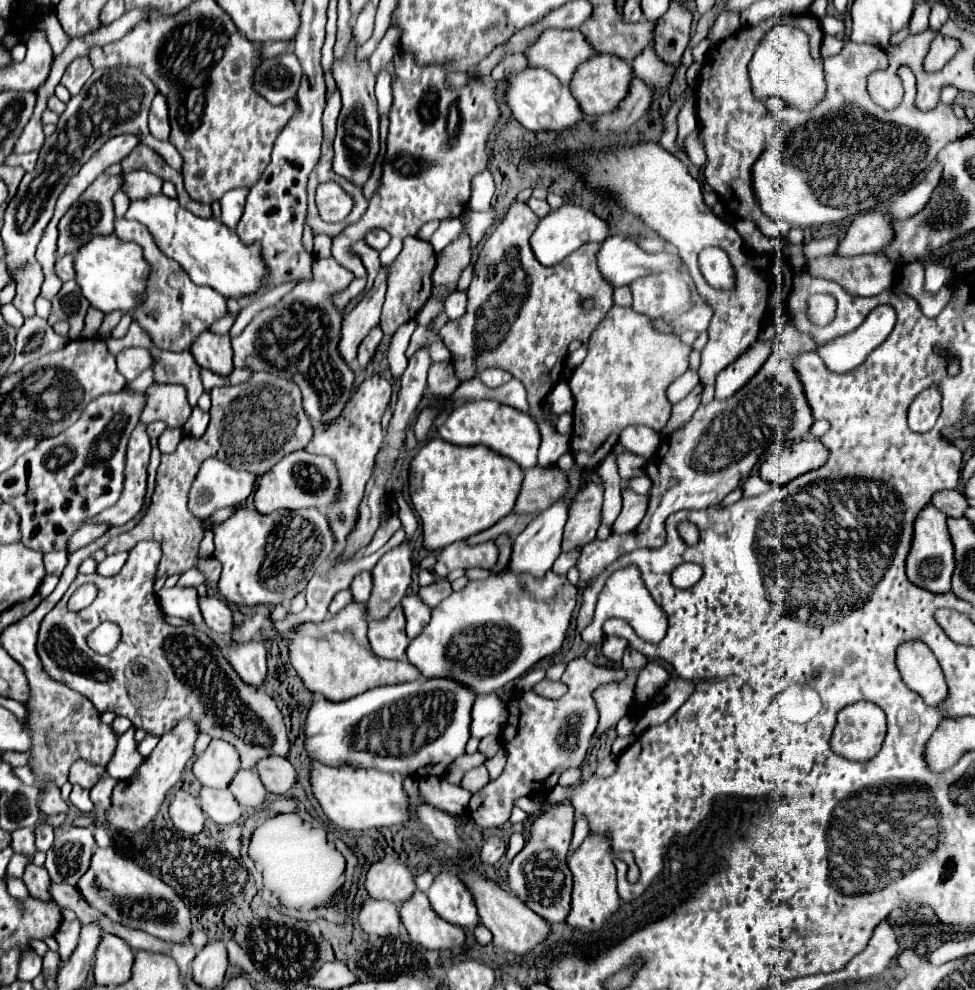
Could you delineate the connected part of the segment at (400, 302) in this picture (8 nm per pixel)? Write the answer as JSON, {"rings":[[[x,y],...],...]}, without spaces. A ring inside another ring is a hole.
{"rings":[[[405,237],[403,249],[397,255],[397,259],[389,265],[387,275],[387,301],[383,305],[381,315],[381,327],[385,335],[393,335],[399,325],[413,321],[417,311],[425,305],[425,301],[431,297],[431,273],[435,269],[435,253],[429,241]]]}

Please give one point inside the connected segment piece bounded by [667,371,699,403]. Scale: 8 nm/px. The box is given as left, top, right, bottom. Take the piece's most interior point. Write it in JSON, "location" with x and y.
{"location":[680,387]}

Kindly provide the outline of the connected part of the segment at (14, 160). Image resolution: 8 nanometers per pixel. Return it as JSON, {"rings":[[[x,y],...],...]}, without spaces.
{"rings":[[[31,151],[31,153],[25,153],[25,155],[11,155],[7,161],[7,165],[21,165],[23,169],[27,171],[33,171],[35,169],[35,163],[37,163],[37,151]]]}

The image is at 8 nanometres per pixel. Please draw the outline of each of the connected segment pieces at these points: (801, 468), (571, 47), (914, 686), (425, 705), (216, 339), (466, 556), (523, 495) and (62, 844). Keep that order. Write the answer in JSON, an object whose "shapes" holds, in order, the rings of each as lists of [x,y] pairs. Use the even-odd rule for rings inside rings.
{"shapes":[[[[807,439],[769,455],[759,469],[759,475],[765,481],[781,487],[793,481],[795,477],[811,469],[817,469],[819,465],[825,463],[825,459],[827,449],[823,447],[823,443],[819,439]]],[[[547,29],[541,33],[535,45],[527,49],[531,67],[541,67],[557,75],[561,83],[571,83],[573,73],[581,63],[595,55],[595,49],[577,29]]],[[[903,643],[897,651],[897,665],[905,685],[921,695],[929,707],[941,705],[949,695],[943,671],[925,643]]],[[[419,679],[413,683],[385,685],[375,687],[367,693],[361,693],[353,699],[333,703],[325,697],[317,697],[305,717],[305,751],[309,759],[321,761],[323,765],[341,767],[349,765],[355,769],[379,769],[379,771],[397,771],[411,777],[441,777],[445,769],[455,761],[455,757],[465,753],[465,743],[469,741],[469,719],[475,695],[451,681],[451,679]]],[[[203,331],[193,343],[191,353],[201,367],[221,377],[229,377],[235,369],[229,335],[213,335],[211,331]]],[[[459,541],[445,547],[439,553],[433,571],[445,579],[453,569],[471,569],[471,567],[491,569],[497,563],[497,557],[499,557],[499,549],[493,541],[471,547],[465,541]]],[[[533,467],[525,471],[515,513],[539,513],[547,509],[565,493],[565,483],[567,477],[559,467]]],[[[61,825],[45,861],[45,869],[49,871],[51,881],[77,885],[77,881],[89,869],[93,845],[95,839],[91,829]]]]}

